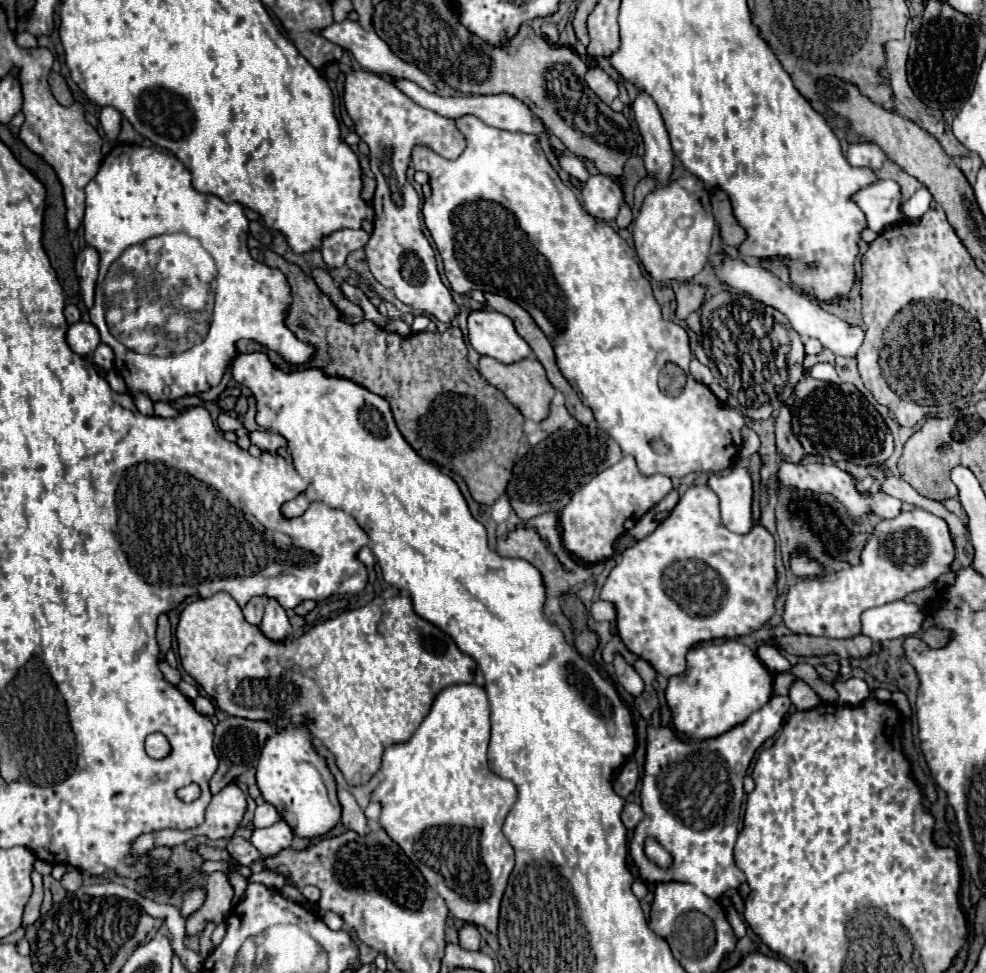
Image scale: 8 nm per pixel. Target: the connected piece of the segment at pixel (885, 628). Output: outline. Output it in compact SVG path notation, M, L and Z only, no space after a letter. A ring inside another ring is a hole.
M894 601L882 607L872 607L862 613L862 633L872 641L886 641L896 637L916 635L922 629L922 621L926 617L924 607Z

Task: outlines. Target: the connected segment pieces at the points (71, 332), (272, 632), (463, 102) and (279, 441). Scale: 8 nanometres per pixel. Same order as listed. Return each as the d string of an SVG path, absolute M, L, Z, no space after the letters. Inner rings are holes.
M80 321L80 323L74 323L68 327L66 341L74 353L86 357L86 355L94 353L96 345L100 343L100 333L92 323Z
M272 597L266 599L266 611L264 611L260 629L272 641L280 641L280 639L286 639L290 635L290 623L288 623L288 617L286 617L286 611Z
M392 77L392 83L402 91L406 93L412 101L416 101L418 105L426 107L426 109L432 109L444 117L452 117L452 119L458 119L462 115L476 115L478 119L482 119L484 123L492 125L492 127L498 127L498 129L504 129L504 131L522 131L522 133L532 133L532 135L542 135L546 131L546 127L542 125L542 121L530 111L530 107L526 103L522 103L520 99L512 97L512 95L506 95L506 93L500 93L500 95L470 95L470 97L440 97L436 93L430 93L426 89L422 89L420 85L416 85L414 81L410 79L402 79L402 77Z
M254 431L250 433L250 443L260 447L260 451L276 451L286 445L286 439L274 431Z

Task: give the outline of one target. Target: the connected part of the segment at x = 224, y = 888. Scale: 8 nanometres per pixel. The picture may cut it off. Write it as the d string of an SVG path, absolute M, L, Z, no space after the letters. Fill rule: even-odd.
M212 873L206 885L206 899L198 911L186 917L186 937L196 937L204 931L206 923L220 923L232 907L232 887L226 873Z

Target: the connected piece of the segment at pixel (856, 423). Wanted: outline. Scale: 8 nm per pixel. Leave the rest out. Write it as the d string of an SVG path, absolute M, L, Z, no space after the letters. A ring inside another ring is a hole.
M804 375L796 385L796 399L792 403L792 429L800 439L806 455L822 455L832 461L850 459L854 463L876 467L892 455L894 443L890 429L868 399L854 387L846 385L842 391L836 385Z

